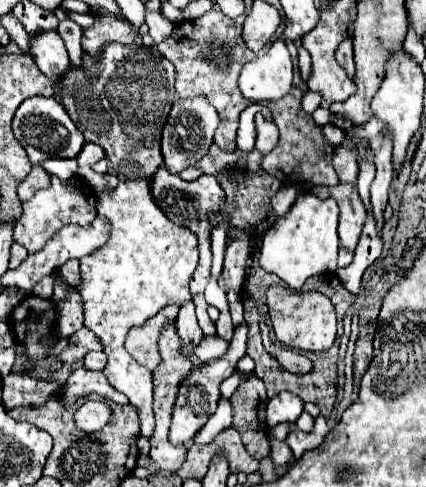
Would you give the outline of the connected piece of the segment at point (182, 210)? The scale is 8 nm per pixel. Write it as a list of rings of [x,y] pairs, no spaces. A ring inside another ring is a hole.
[[[164,167],[156,171],[154,179],[152,179],[152,195],[156,197],[156,203],[160,205],[160,209],[168,215],[168,219],[172,219],[176,225],[188,227],[200,243],[200,263],[190,279],[190,291],[192,291],[192,299],[196,305],[196,317],[198,323],[204,331],[204,335],[214,335],[216,327],[214,321],[208,317],[208,303],[204,299],[204,289],[210,281],[210,267],[212,267],[212,251],[210,251],[210,215],[212,213],[222,213],[224,205],[226,205],[226,197],[224,197],[224,189],[220,187],[220,183],[216,181],[216,177],[212,175],[204,175],[200,179],[196,179],[194,183],[184,183],[180,181],[178,185],[178,193],[176,193],[176,175],[168,173]]]

